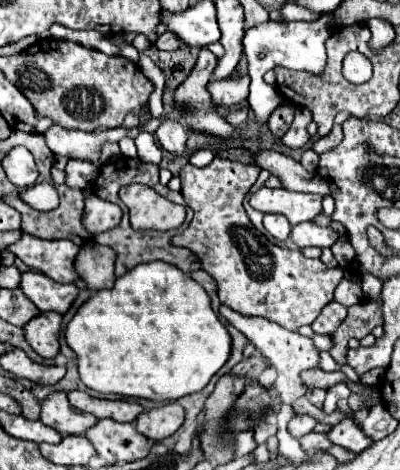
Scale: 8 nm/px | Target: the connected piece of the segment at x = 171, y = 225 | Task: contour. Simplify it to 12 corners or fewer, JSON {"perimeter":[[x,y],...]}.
{"perimeter":[[139,183],[122,188],[134,230],[174,230],[186,218]]}

